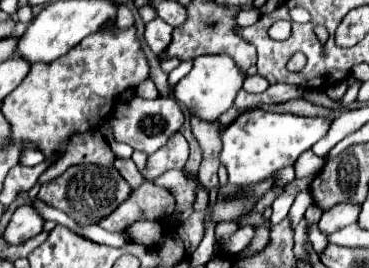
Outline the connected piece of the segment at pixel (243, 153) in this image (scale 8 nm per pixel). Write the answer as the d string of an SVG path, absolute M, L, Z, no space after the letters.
M249 109L239 115L223 133L221 163L227 167L229 183L253 185L275 175L279 169L289 167L295 159L323 139L333 123L333 117L301 117L293 113L269 113Z

